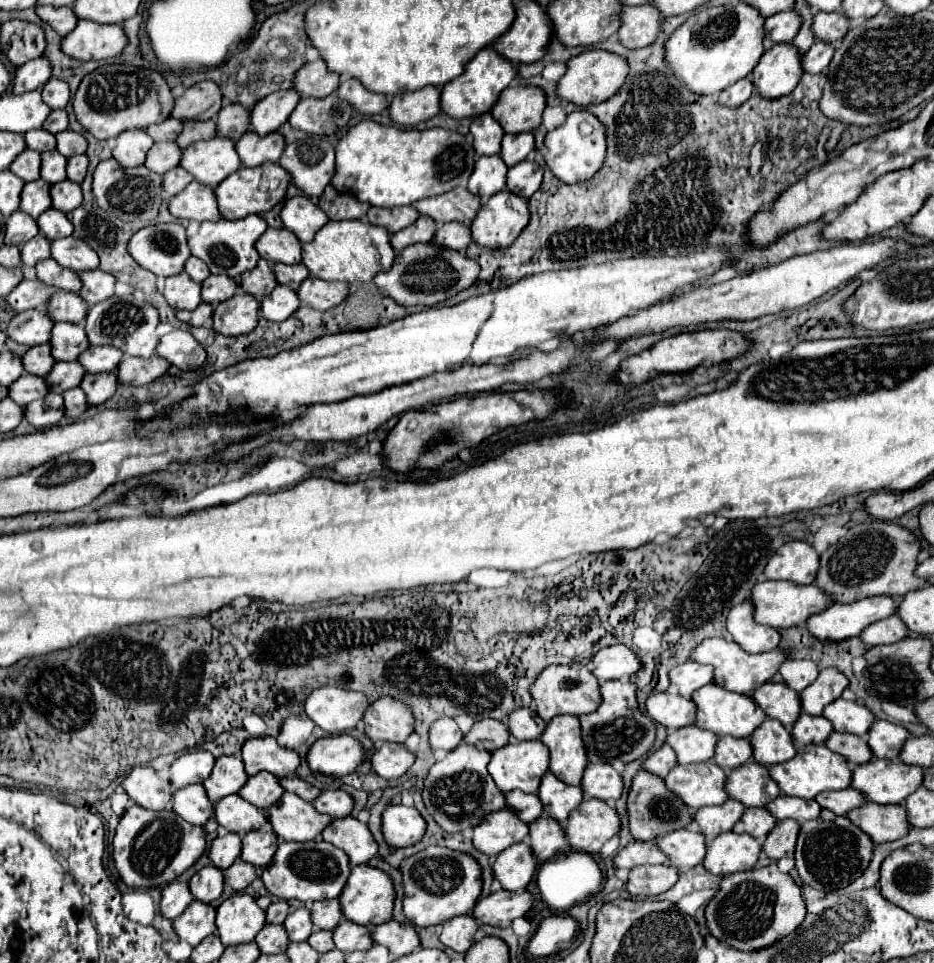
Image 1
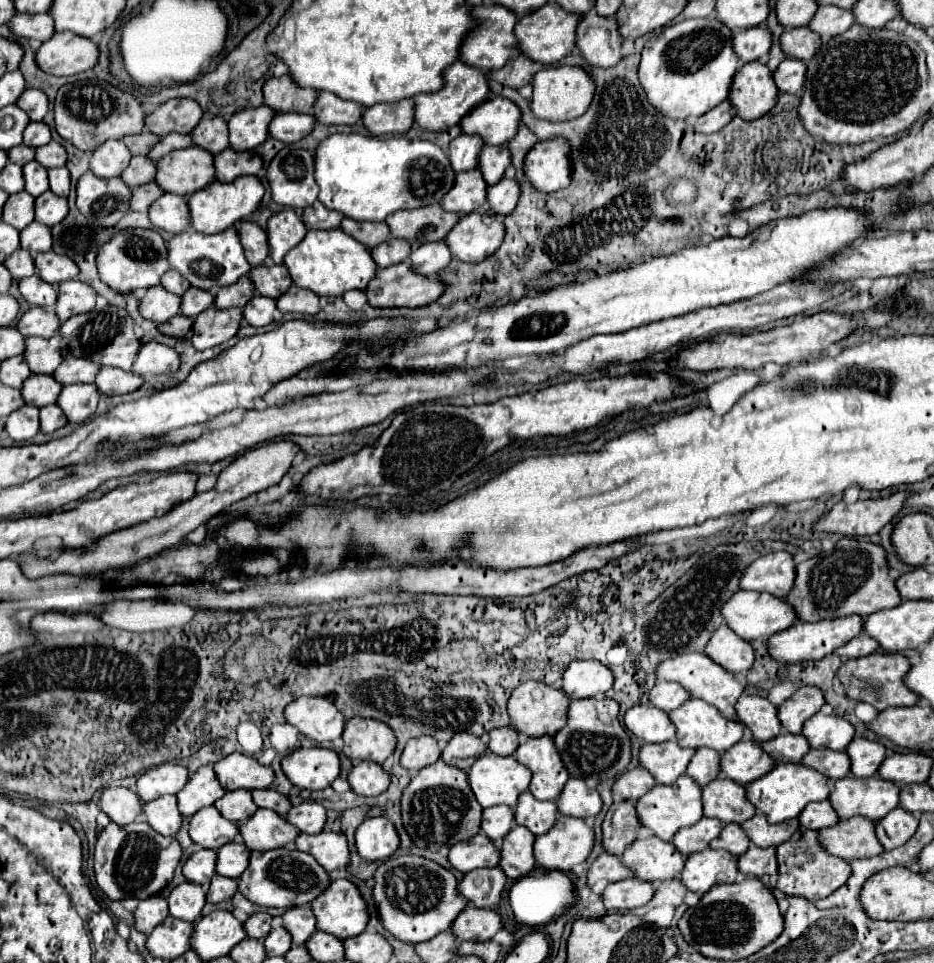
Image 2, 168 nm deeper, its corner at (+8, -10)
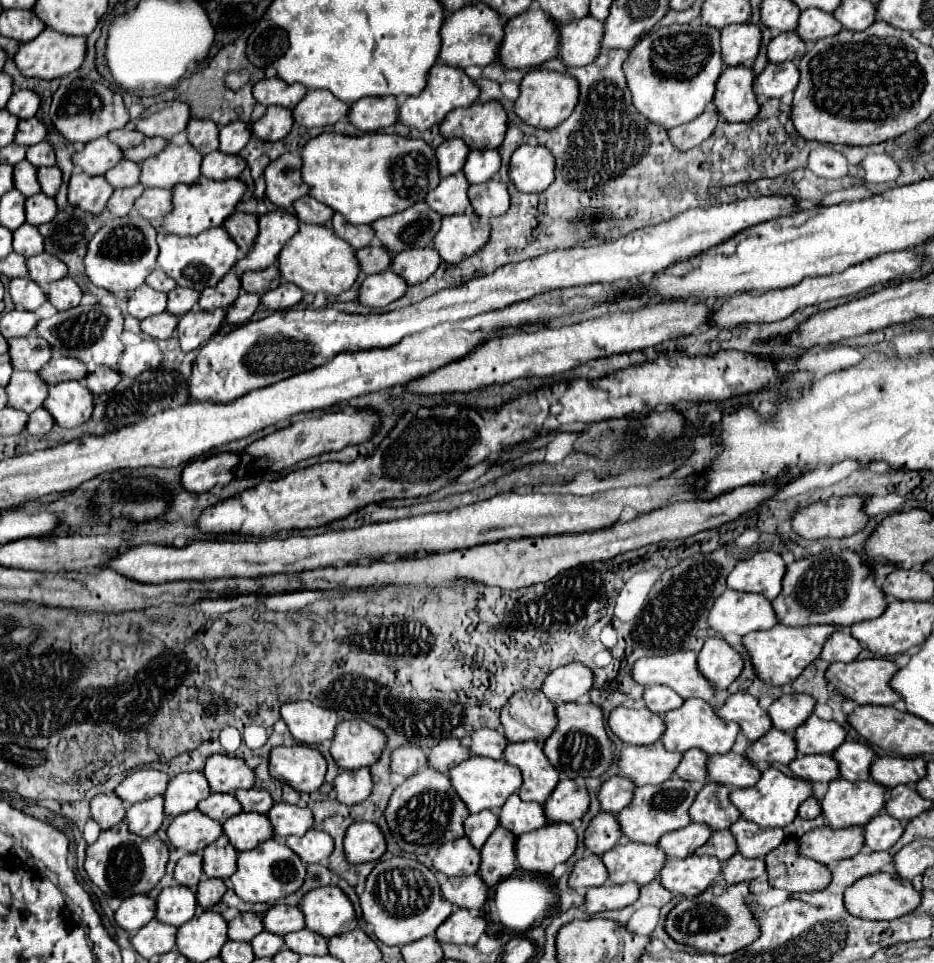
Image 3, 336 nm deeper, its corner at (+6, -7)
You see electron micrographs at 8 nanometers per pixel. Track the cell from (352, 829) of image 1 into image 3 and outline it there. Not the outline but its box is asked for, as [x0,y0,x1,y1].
[287,830,333,864]

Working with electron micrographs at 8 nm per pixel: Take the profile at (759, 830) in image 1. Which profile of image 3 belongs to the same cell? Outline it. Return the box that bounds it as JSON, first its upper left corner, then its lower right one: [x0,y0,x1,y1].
[697,830,737,862]

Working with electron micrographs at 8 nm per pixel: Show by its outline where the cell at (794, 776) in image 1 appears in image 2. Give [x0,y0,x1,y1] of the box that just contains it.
[745,763,831,823]

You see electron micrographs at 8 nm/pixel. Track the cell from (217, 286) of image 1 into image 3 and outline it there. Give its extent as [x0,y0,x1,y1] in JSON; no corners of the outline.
[167,286,199,316]

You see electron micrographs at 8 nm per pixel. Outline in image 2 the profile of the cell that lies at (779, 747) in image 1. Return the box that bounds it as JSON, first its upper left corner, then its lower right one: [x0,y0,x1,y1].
[721,741,773,785]

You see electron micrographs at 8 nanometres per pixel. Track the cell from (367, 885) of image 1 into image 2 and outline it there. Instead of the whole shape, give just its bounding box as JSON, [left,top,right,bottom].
[311,879,369,939]

